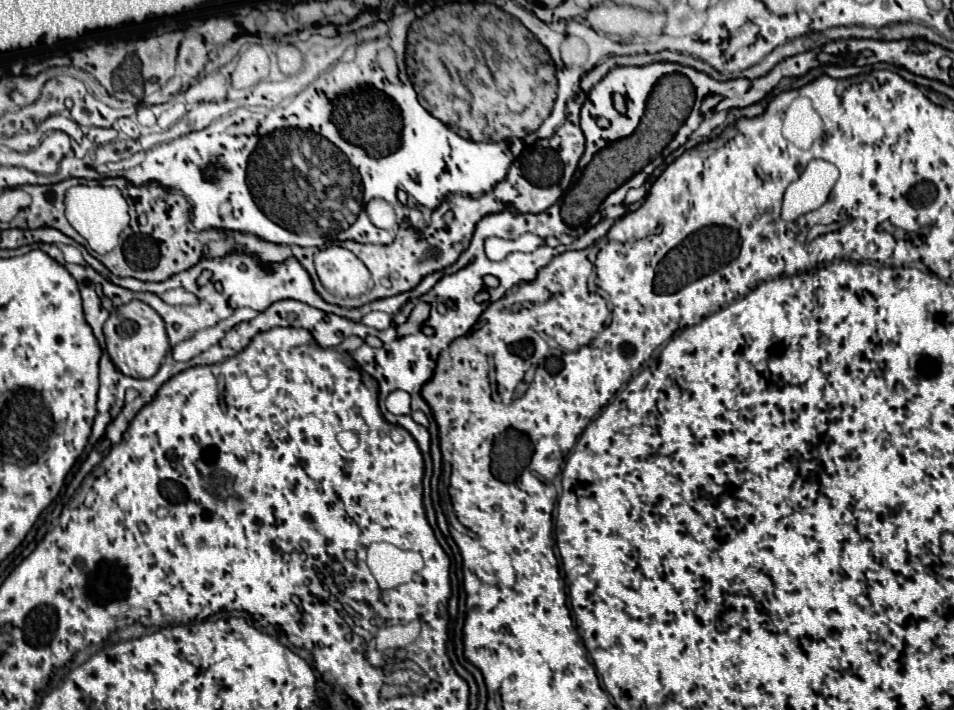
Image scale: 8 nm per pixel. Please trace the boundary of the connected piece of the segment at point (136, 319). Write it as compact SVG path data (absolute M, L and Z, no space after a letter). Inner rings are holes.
M132 300L116 308L104 324L104 336L106 336L106 350L112 362L118 366L122 374L132 378L152 378L158 372L170 348L164 320L156 310L152 310L148 304L140 300Z

